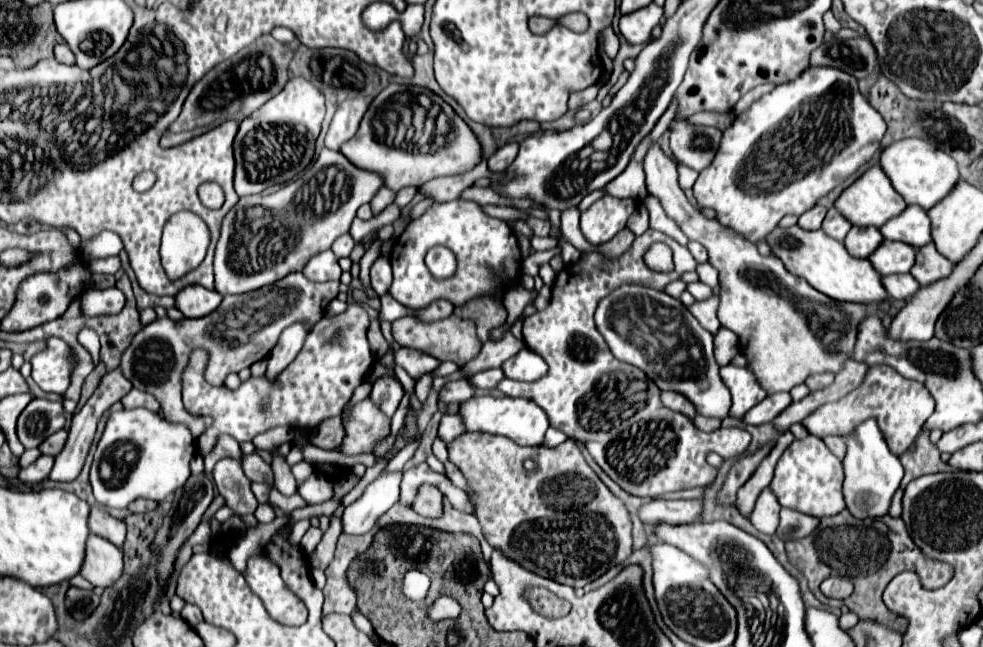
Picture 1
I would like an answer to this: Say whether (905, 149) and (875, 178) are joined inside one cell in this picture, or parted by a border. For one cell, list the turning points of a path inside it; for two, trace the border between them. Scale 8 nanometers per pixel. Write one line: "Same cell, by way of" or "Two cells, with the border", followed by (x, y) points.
Two cells, with the border (880, 165), (886, 176), (890, 178), (894, 190), (909, 205)

